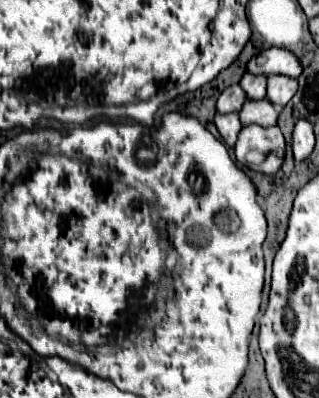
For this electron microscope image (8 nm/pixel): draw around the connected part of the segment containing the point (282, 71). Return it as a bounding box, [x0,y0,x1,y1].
[246,49,300,77]

